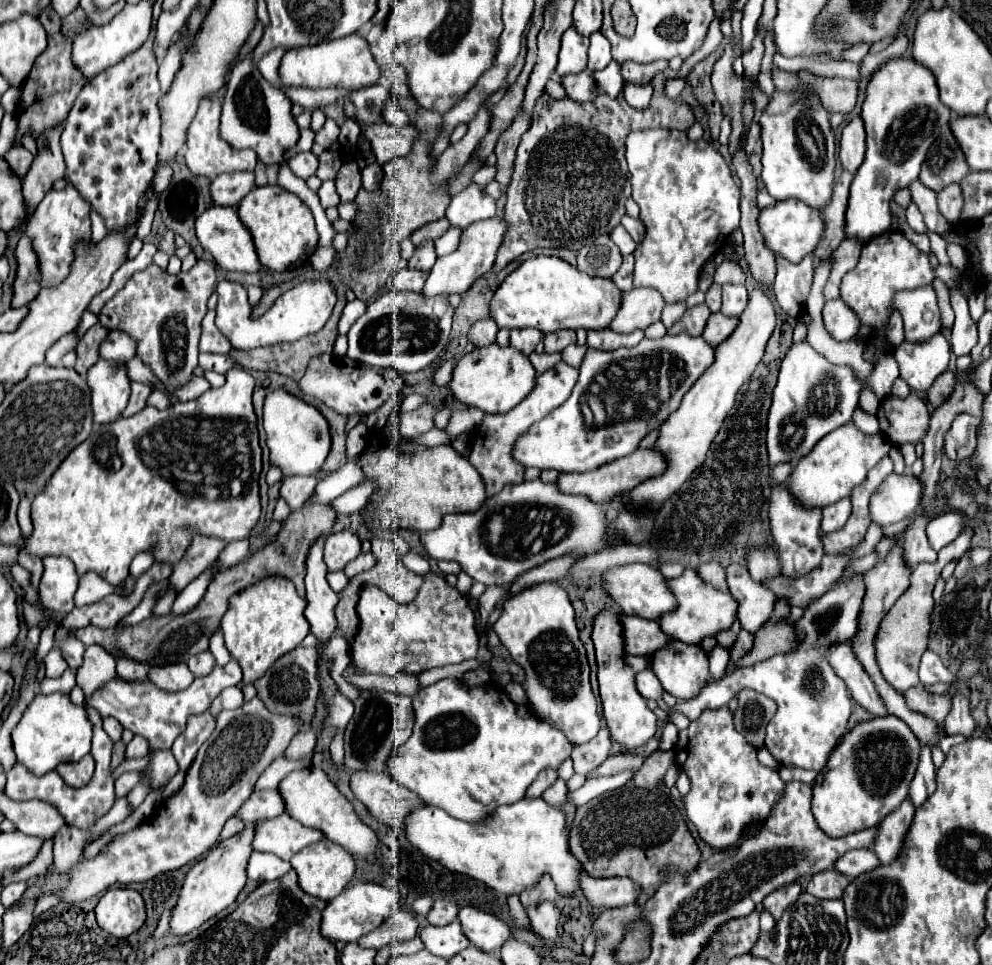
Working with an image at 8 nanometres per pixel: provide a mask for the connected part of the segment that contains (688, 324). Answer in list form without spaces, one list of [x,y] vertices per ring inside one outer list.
[[[698,304],[694,308],[688,308],[684,312],[684,316],[672,328],[668,328],[668,334],[688,332],[690,336],[700,336],[704,332],[708,316],[710,316],[710,310],[706,308],[706,304]]]

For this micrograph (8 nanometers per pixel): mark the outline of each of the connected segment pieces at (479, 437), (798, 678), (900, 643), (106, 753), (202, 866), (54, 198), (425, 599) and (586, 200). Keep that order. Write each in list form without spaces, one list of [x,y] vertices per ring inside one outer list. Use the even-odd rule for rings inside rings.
[[[558,362],[554,368],[550,368],[550,370],[546,370],[544,374],[538,376],[536,388],[532,390],[532,394],[526,400],[522,400],[522,404],[518,404],[516,408],[512,408],[506,414],[484,414],[482,424],[474,432],[468,460],[478,470],[478,474],[482,476],[488,496],[498,494],[504,488],[504,484],[518,484],[518,482],[524,480],[524,466],[520,466],[512,458],[514,442],[534,422],[542,420],[554,408],[564,404],[568,400],[572,388],[574,388],[574,384],[576,384],[576,380],[578,380],[578,368],[572,368],[566,362]]]
[[[862,576],[850,578],[844,586],[830,588],[820,598],[812,600],[798,622],[794,622],[794,634],[798,644],[788,654],[776,654],[752,666],[742,666],[734,674],[728,674],[720,682],[708,682],[700,696],[692,700],[678,700],[670,710],[684,714],[688,720],[696,720],[704,708],[722,708],[742,688],[752,688],[766,694],[778,704],[778,712],[766,728],[764,746],[782,766],[796,766],[804,770],[820,772],[826,766],[830,752],[846,734],[850,718],[850,696],[842,678],[832,670],[826,652],[832,644],[848,642],[858,630],[858,614],[864,598]]]
[[[976,524],[966,526],[964,532],[954,542],[950,542],[948,546],[944,546],[938,552],[936,562],[918,564],[918,568],[914,568],[914,572],[912,572],[910,588],[898,598],[898,602],[892,606],[892,610],[884,616],[884,620],[880,624],[880,630],[876,634],[876,662],[878,662],[880,672],[884,674],[886,682],[890,686],[894,686],[894,690],[898,690],[898,692],[906,692],[908,688],[914,688],[914,686],[920,684],[920,680],[918,680],[918,664],[920,664],[920,656],[926,650],[926,638],[928,638],[928,630],[930,630],[928,614],[930,614],[930,610],[934,606],[932,590],[934,590],[934,584],[936,584],[936,572],[940,576],[942,568],[950,560],[962,558],[962,554],[970,548],[970,540],[974,536],[974,530],[976,530]]]
[[[88,708],[88,716],[94,722],[94,740],[92,740],[92,756],[96,760],[96,772],[94,778],[90,780],[90,784],[82,786],[82,788],[70,788],[56,772],[46,772],[44,776],[34,776],[30,770],[26,770],[26,766],[22,764],[14,764],[12,770],[8,772],[8,782],[6,782],[6,796],[12,800],[44,800],[50,802],[52,806],[56,806],[62,816],[66,818],[68,824],[74,824],[78,828],[88,828],[92,826],[100,816],[104,816],[112,804],[114,804],[114,778],[110,774],[110,752],[112,752],[112,740],[108,738],[108,734],[102,728],[102,718],[98,716],[98,712],[94,708]]]
[[[246,824],[242,832],[238,832],[228,840],[222,840],[218,846],[214,846],[206,854],[206,858],[202,858],[190,868],[170,920],[172,934],[178,934],[178,936],[188,934],[190,930],[204,924],[208,918],[228,908],[238,898],[238,894],[246,884],[246,864],[250,860],[250,852],[254,850],[252,840],[254,840],[254,824]]]
[[[66,184],[64,190],[50,190],[44,200],[38,204],[36,212],[32,214],[30,222],[26,224],[26,234],[34,240],[34,250],[40,260],[40,274],[42,286],[56,286],[60,284],[72,266],[74,260],[74,244],[78,240],[90,238],[90,204],[82,200],[74,184]]]
[[[434,572],[424,576],[420,594],[406,606],[396,604],[376,586],[364,588],[356,604],[356,614],[360,624],[350,646],[350,664],[358,674],[398,676],[406,672],[418,676],[436,666],[460,664],[478,652],[474,612],[468,606],[468,598]]]
[[[654,84],[654,98],[648,108],[632,108],[624,102],[622,94],[616,98],[606,96],[600,92],[600,96],[592,102],[568,102],[564,100],[552,100],[548,94],[542,94],[538,98],[538,104],[534,108],[532,126],[522,136],[522,142],[518,146],[516,162],[514,162],[514,174],[508,188],[508,202],[506,202],[506,236],[502,240],[502,246],[496,256],[494,272],[500,272],[504,266],[508,266],[512,260],[516,260],[520,254],[534,250],[534,248],[568,248],[568,250],[580,250],[588,242],[594,240],[594,236],[610,234],[614,226],[620,224],[620,218],[624,216],[624,202],[630,198],[630,172],[624,158],[624,142],[626,136],[632,130],[638,128],[674,128],[674,130],[688,130],[694,124],[694,112],[686,102],[670,100],[664,94],[662,84]],[[620,126],[630,126],[628,130],[622,130]]]

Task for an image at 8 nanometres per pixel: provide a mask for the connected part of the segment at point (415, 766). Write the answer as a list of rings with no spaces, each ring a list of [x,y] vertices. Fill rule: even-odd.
[[[454,678],[430,684],[414,696],[414,714],[416,724],[410,740],[400,746],[390,760],[392,774],[404,788],[426,800],[428,806],[438,806],[450,816],[472,824],[492,816],[498,806],[526,798],[526,790],[538,772],[548,766],[558,768],[566,758],[570,758],[574,748],[552,724],[534,716],[520,718],[510,698],[488,684],[466,688]]]

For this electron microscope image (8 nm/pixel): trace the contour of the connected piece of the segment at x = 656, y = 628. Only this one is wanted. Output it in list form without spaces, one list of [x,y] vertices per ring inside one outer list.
[[[622,616],[622,626],[626,638],[626,652],[634,656],[652,656],[654,652],[666,648],[672,640],[654,620]]]

